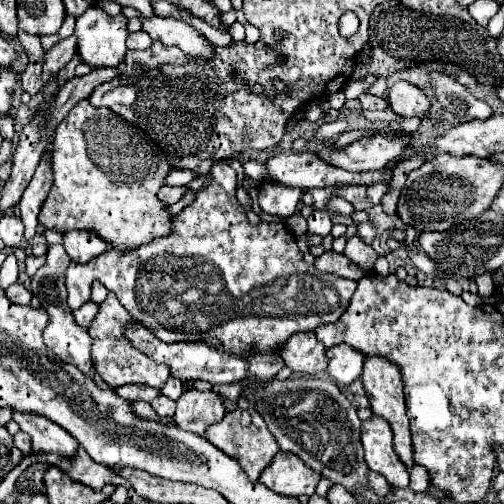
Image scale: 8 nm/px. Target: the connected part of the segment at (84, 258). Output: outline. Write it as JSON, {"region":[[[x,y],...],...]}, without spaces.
{"region":[[[91,230],[65,232],[63,246],[65,246],[67,254],[71,256],[71,260],[79,262],[79,264],[93,260],[95,256],[103,254],[109,248],[109,244],[101,236],[95,236],[95,232],[91,232]]]}

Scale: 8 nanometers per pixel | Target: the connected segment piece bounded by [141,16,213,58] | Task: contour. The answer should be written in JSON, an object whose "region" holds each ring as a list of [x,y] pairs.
{"region":[[[155,16],[151,20],[141,20],[143,30],[153,38],[161,38],[167,46],[179,46],[185,54],[195,58],[211,58],[213,50],[211,44],[205,40],[203,34],[193,30],[189,24],[179,22],[175,18],[161,18]]]}

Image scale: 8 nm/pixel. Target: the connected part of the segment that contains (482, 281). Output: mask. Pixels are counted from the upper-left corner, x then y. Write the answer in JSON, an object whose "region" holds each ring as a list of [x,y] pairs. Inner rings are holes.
{"region":[[[483,272],[483,276],[475,276],[475,284],[479,288],[481,300],[485,300],[495,290],[495,282],[491,280],[491,276],[493,276],[493,272]]]}

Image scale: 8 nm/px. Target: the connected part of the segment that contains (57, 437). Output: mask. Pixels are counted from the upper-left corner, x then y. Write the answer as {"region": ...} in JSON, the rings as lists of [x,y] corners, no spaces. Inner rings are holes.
{"region":[[[13,412],[13,420],[23,432],[31,436],[33,452],[55,452],[61,456],[75,456],[79,442],[69,432],[63,432],[63,428],[59,428],[55,422],[27,412]]]}

